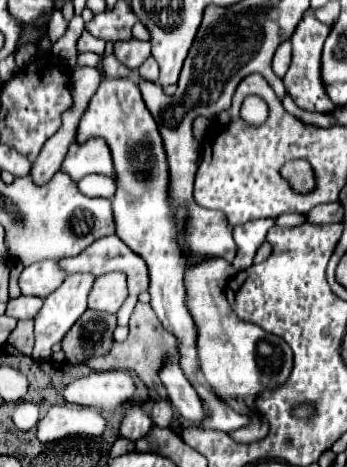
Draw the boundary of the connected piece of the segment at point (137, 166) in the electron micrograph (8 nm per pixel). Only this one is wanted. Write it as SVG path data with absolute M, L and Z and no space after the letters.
M102 79L98 91L92 95L86 111L82 113L76 129L76 141L88 141L92 137L102 137L110 147L118 183L116 193L112 197L116 235L148 265L148 293L152 297L150 305L156 311L160 323L178 337L180 367L210 409L210 417L202 425L218 431L248 427L252 421L250 415L240 415L230 407L222 405L220 399L206 389L202 377L194 375L198 371L196 329L186 309L186 293L182 283L184 257L180 257L180 249L176 249L176 221L172 221L172 211L168 209L168 157L164 153L164 143L158 125L150 115L146 103L142 101L138 85L132 79Z

